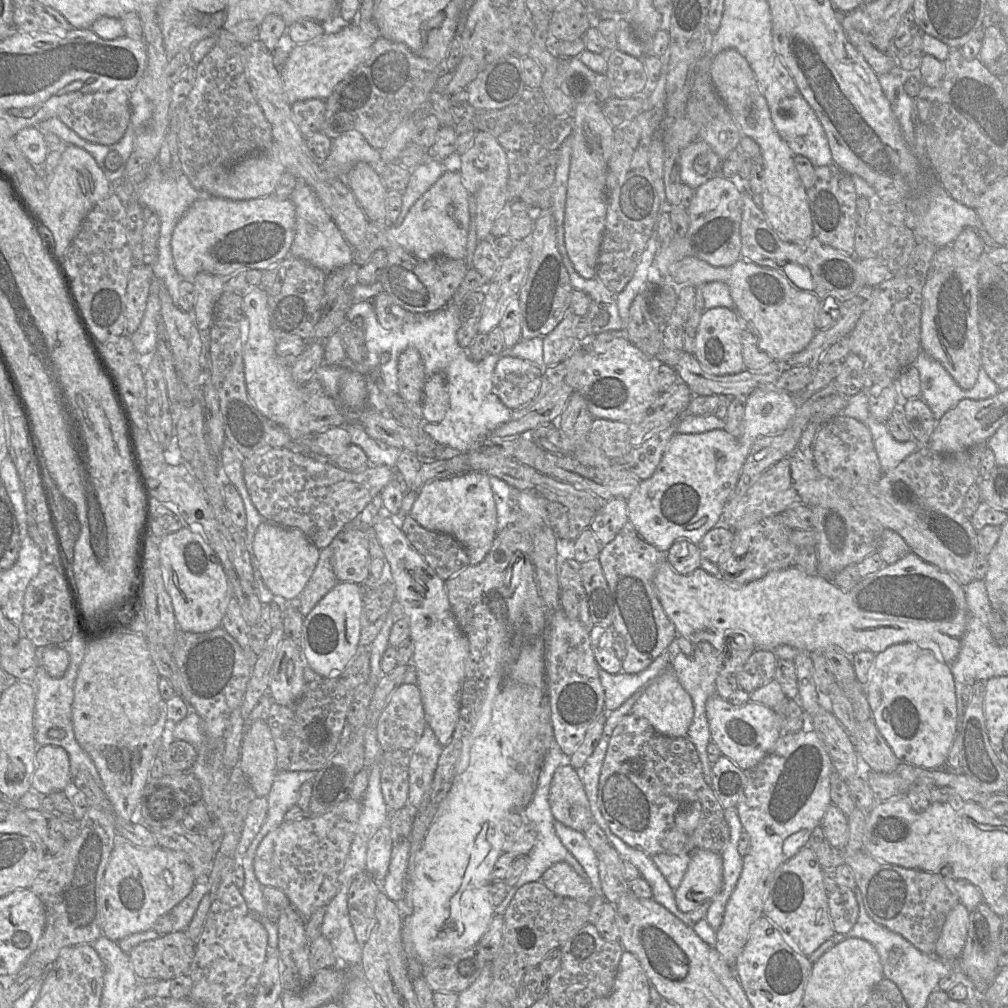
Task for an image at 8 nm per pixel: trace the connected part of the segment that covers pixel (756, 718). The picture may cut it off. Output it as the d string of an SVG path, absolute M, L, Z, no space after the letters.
M715 693L707 699L705 708L711 740L723 756L732 760L743 771L759 763L783 734L776 713L762 704L748 702L743 706L734 706Z

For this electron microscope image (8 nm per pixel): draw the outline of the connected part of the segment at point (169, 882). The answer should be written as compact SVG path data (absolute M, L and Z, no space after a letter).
M116 834L101 886L102 935L119 942L129 935L150 930L158 918L170 913L191 892L195 883L186 854L178 854L158 845L138 847Z

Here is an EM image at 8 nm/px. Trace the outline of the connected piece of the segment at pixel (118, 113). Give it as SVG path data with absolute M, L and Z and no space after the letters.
M125 89L87 93L65 106L58 119L82 139L101 145L112 145L124 135L130 123L129 92Z

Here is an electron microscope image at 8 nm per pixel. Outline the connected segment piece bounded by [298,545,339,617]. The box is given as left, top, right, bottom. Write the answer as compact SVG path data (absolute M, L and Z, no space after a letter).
M331 545L320 549L314 572L298 598L298 608L303 617L307 616L316 604L339 583L331 565L332 555Z

